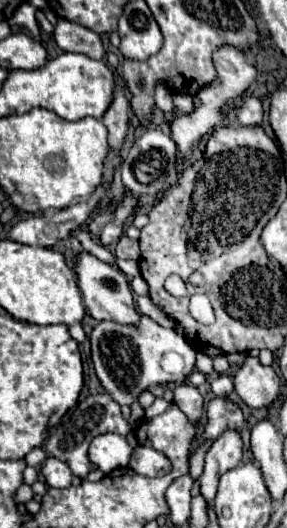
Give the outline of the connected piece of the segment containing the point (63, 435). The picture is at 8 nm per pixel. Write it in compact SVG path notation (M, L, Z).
M100 393L100 395L90 395L84 401L80 401L76 405L76 409L72 409L68 423L60 423L56 433L46 441L46 453L48 457L56 457L64 463L68 463L68 467L72 469L72 473L80 479L86 479L88 471L90 471L90 461L88 461L88 445L90 439L94 439L94 435L102 435L106 431L118 431L118 435L128 435L130 427L128 421L122 417L120 413L120 405L116 401L112 401L112 397L108 393Z

